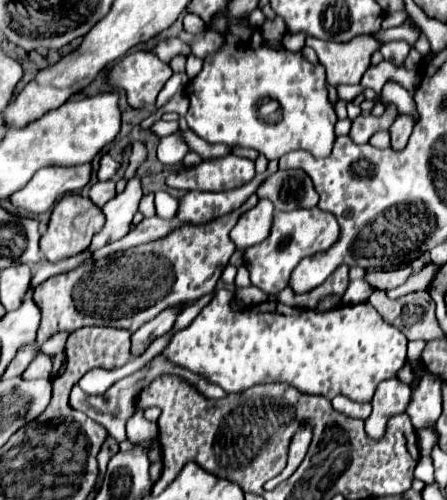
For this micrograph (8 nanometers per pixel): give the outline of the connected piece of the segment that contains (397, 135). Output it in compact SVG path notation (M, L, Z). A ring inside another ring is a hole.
M398 115L396 117L396 121L392 123L392 127L390 127L390 135L392 135L392 149L394 151L400 151L400 149L404 149L406 147L406 143L408 143L408 139L410 139L410 133L412 133L412 129L414 129L414 121L410 119L410 117L402 117L402 115Z

